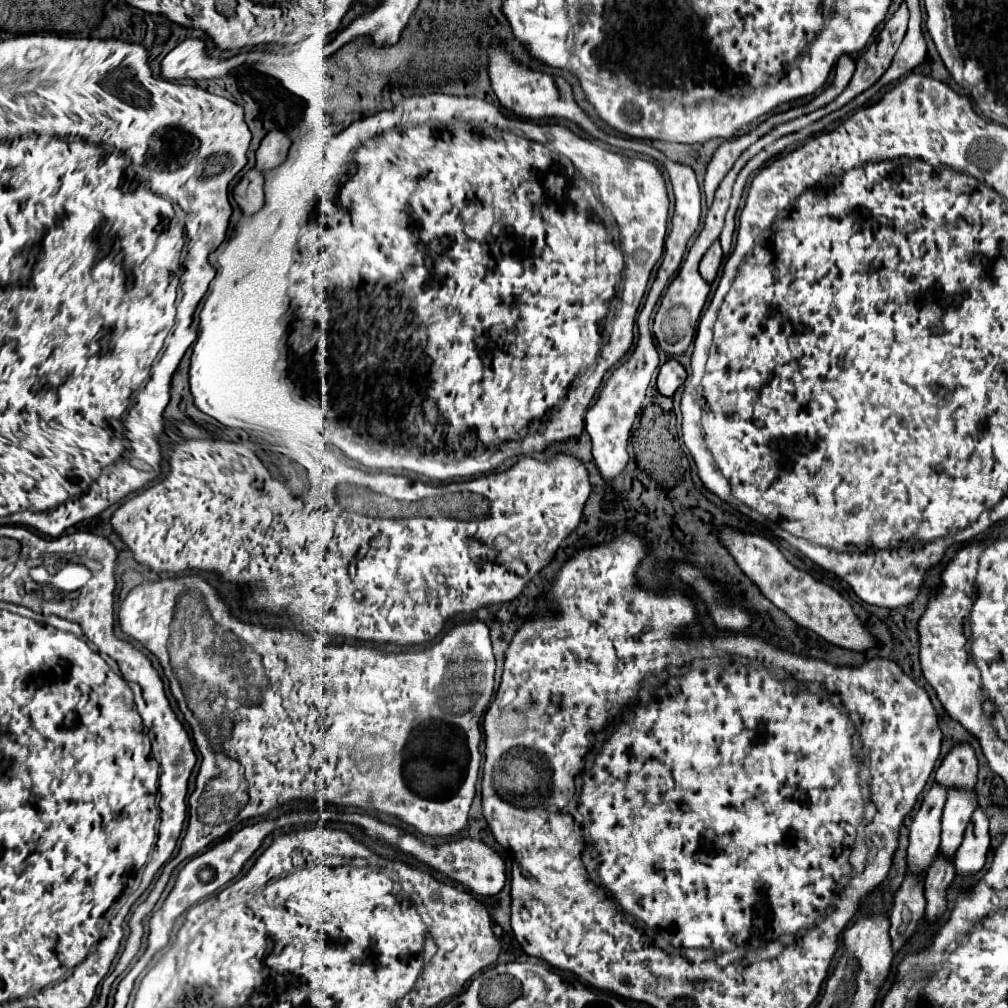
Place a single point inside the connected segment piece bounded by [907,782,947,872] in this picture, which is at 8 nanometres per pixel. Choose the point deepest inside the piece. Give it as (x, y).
(926, 829)

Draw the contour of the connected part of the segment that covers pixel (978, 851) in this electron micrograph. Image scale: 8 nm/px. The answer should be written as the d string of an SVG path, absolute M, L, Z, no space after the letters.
M977 808L965 830L961 848L955 852L955 868L959 874L975 874L983 868L989 840L989 820L985 812Z

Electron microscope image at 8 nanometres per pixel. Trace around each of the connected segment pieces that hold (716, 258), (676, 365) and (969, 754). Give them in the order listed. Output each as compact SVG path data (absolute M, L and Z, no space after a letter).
M717 240L709 246L709 250L705 252L701 264L699 264L699 272L705 280L715 280L719 268L723 262L723 254L721 254L721 244L717 244Z
M669 360L661 366L659 370L659 378L657 378L657 388L663 396L673 396L675 390L685 382L687 372L681 366L681 362L677 360Z
M969 742L955 744L949 754L943 758L937 776L937 782L941 782L947 788L975 788L977 782L977 758L973 752L973 746Z

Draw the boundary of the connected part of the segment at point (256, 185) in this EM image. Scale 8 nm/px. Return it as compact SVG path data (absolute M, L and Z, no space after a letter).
M251 168L235 186L233 196L245 214L255 214L257 210L261 210L265 202L263 186L265 186L265 178L263 172L259 172L257 168Z

